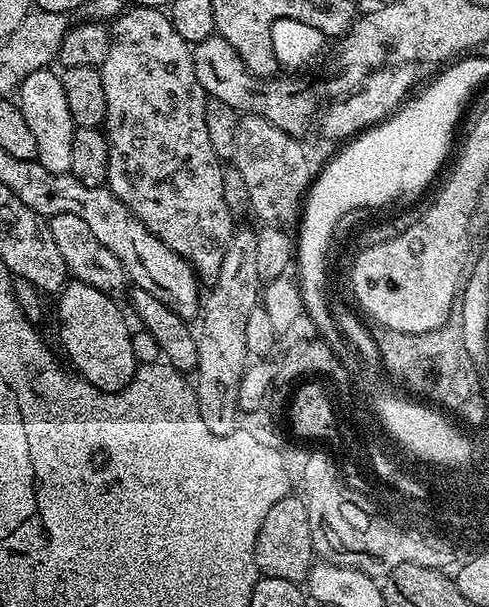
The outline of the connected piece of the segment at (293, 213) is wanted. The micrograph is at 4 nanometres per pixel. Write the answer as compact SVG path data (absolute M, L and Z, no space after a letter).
M243 114L236 125L232 166L240 171L248 185L249 210L266 225L297 224L312 182L310 159L295 136L284 133L264 121L264 117Z

